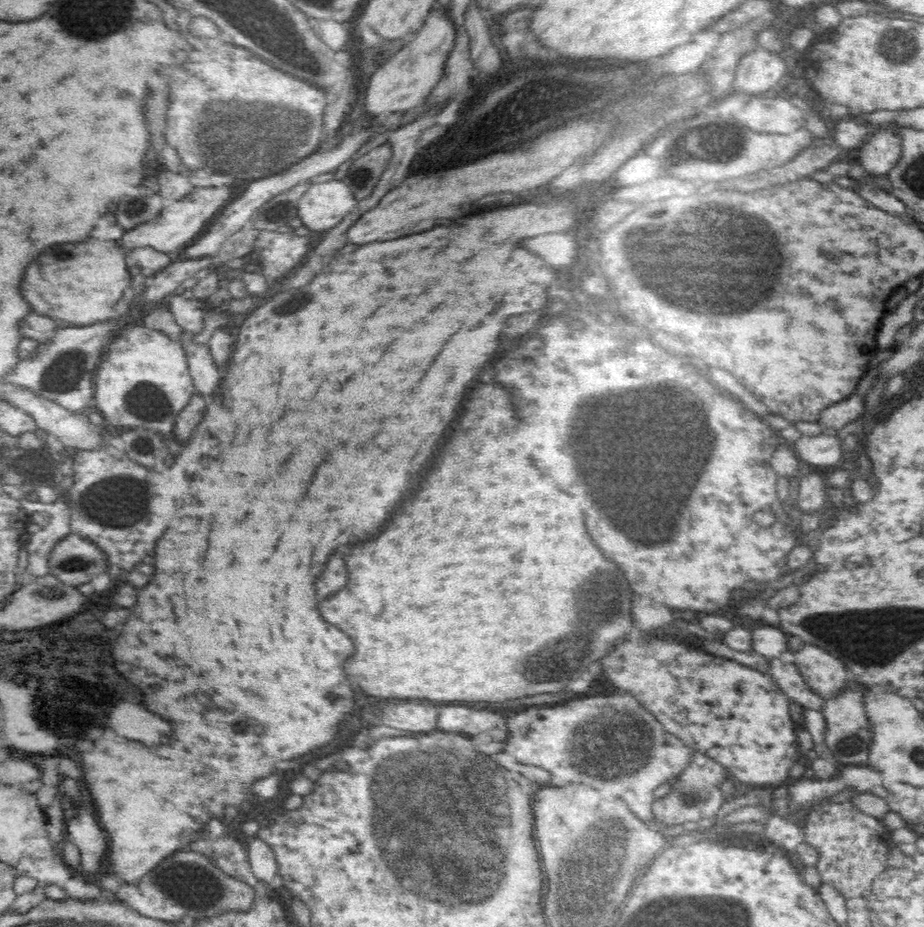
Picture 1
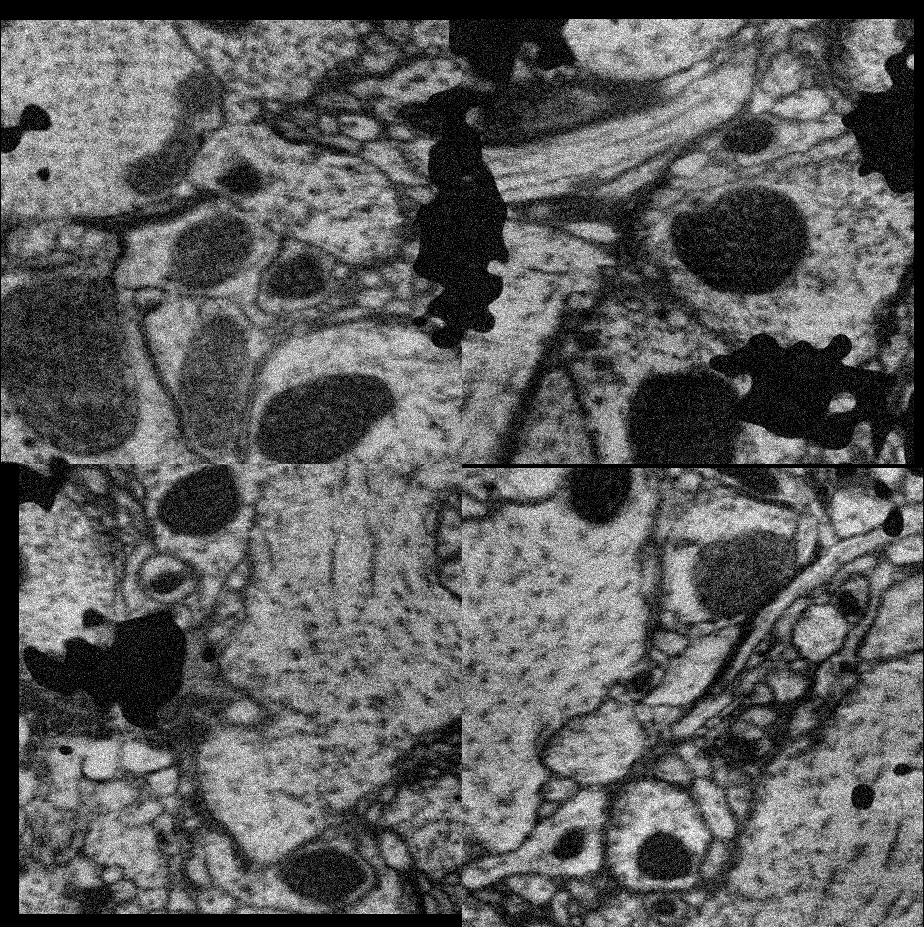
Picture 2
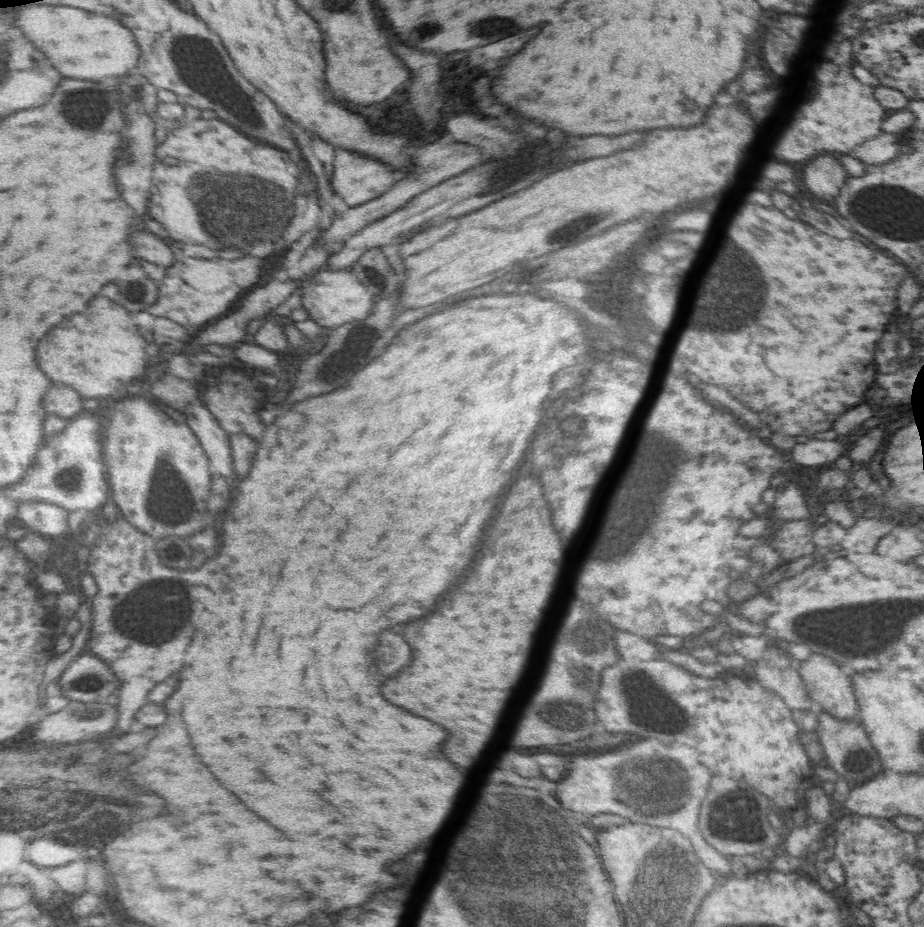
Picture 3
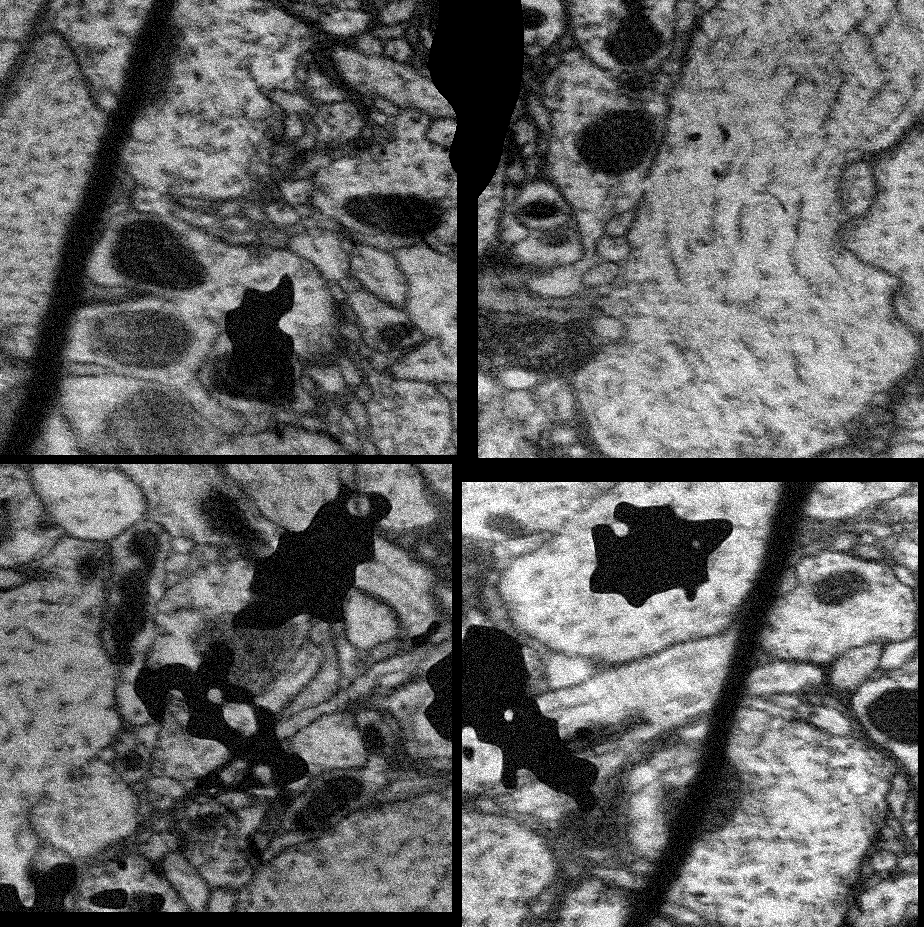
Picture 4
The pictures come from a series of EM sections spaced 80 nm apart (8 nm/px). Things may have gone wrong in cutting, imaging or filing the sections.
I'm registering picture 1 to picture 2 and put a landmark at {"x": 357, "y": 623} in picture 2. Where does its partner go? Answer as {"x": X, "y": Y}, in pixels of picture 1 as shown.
{"x": 235, "y": 650}

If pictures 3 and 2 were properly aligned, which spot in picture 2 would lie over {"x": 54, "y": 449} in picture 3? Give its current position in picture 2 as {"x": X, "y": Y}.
{"x": 551, "y": 828}

